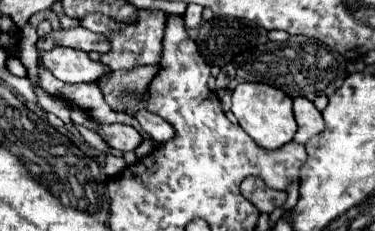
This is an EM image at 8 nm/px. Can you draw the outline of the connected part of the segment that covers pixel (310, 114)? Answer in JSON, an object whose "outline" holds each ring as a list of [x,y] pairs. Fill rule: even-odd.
{"outline":[[[302,97],[294,99],[294,115],[298,123],[298,131],[294,135],[296,143],[306,143],[308,139],[312,139],[324,129],[324,119],[320,111],[308,99],[302,99]]]}

